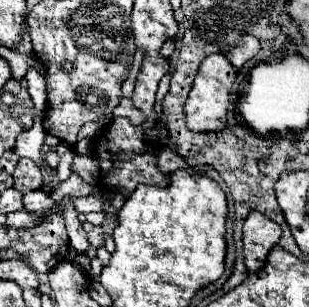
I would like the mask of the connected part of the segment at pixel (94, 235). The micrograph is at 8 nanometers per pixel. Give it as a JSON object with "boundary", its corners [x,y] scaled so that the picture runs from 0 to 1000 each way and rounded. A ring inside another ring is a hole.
{"boundary":[[[272,726],[265,739],[272,739],[272,752],[278,752],[278,765],[285,765],[291,792],[298,792],[298,805],[317,811],[317,805],[337,798],[337,765],[343,765],[343,752],[337,752],[330,739],[304,739],[304,733],[291,733],[291,726]]]}

